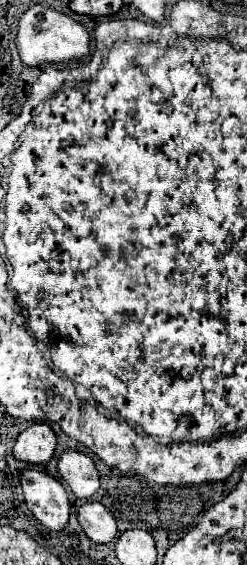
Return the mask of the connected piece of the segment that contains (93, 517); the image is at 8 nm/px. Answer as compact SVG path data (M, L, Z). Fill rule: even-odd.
M85 503L77 511L79 525L83 527L85 535L95 543L111 543L117 537L117 523L109 509L101 503Z

